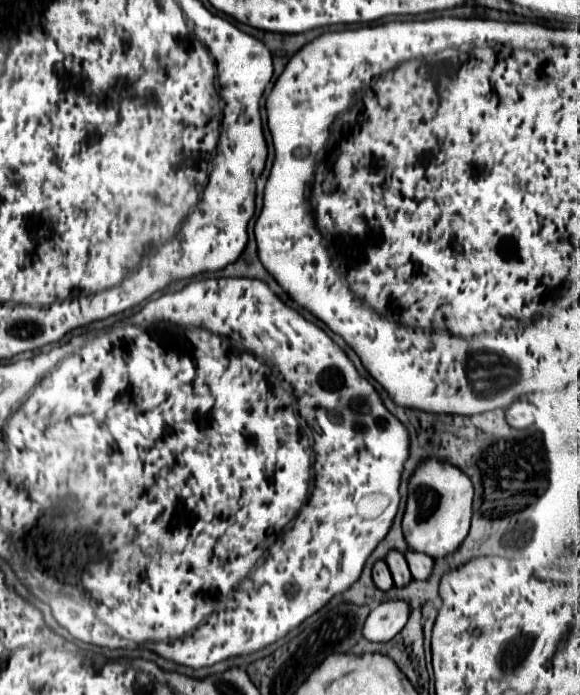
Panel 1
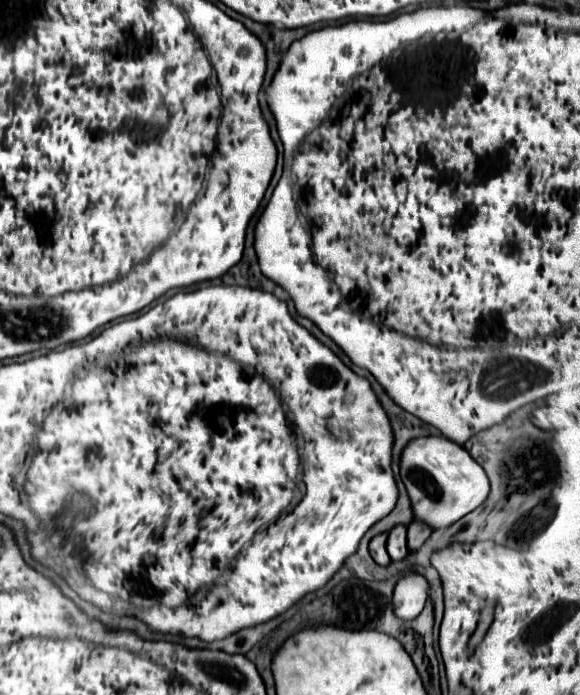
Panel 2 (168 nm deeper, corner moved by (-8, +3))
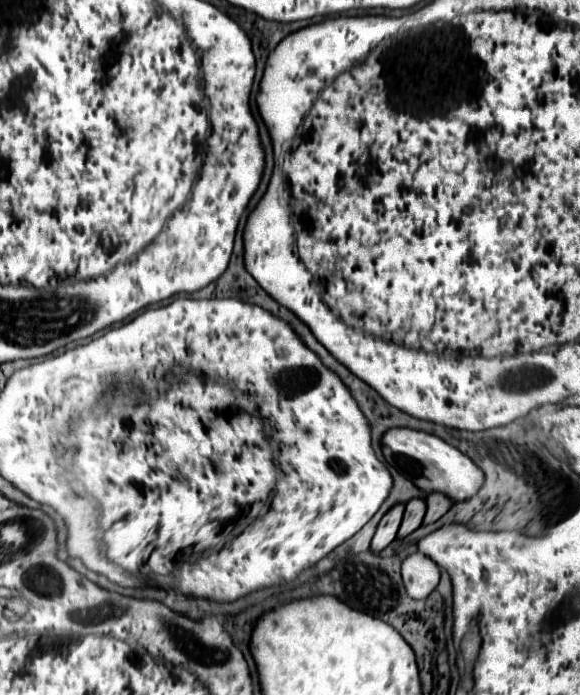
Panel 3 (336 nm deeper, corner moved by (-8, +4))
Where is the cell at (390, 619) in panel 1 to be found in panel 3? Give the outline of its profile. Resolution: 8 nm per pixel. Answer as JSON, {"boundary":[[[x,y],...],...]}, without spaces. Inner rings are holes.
{"boundary":[[[421,553],[409,555],[401,565],[403,587],[411,599],[427,599],[439,583],[441,569]]]}

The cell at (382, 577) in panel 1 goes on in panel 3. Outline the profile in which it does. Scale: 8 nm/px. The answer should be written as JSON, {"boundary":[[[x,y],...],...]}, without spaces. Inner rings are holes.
{"boundary":[[[395,505],[393,509],[389,509],[385,513],[385,517],[379,521],[377,531],[375,531],[373,539],[371,539],[371,551],[381,553],[395,539],[401,517],[403,517],[403,509],[405,509],[405,505]]]}

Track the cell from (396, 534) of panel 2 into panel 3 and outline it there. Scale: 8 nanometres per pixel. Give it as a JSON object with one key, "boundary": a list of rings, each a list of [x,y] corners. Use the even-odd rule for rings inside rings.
{"boundary":[[[411,499],[405,505],[405,513],[403,513],[401,527],[397,531],[397,539],[405,539],[407,535],[411,535],[421,525],[423,515],[425,515],[425,501],[423,499]]]}

